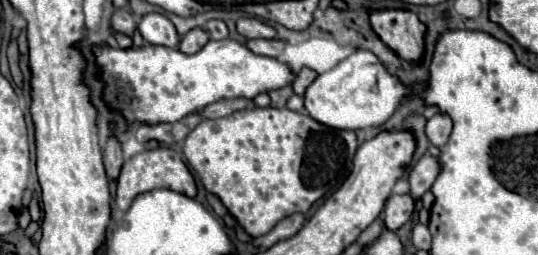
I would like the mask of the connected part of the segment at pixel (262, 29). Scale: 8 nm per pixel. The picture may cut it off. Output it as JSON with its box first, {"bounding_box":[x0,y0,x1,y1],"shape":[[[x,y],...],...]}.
{"bounding_box":[236,18,276,38],"shape":[[[240,18],[240,20],[236,20],[236,30],[244,38],[274,38],[276,36],[276,32],[268,24],[260,22],[258,18]]]}

